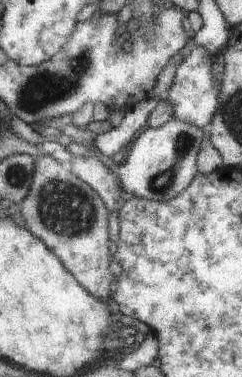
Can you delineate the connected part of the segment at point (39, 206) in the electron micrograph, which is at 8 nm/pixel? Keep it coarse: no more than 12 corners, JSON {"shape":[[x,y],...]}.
{"shape":[[41,154],[19,204],[78,282],[109,296],[108,208]]}

